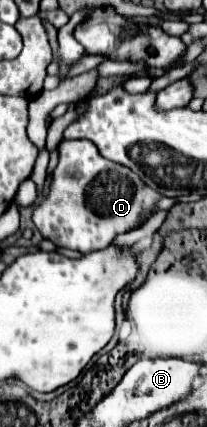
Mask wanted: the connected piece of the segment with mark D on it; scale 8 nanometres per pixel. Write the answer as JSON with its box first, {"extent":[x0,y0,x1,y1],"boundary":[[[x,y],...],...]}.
{"extent":[31,141,161,253],"boundary":[[[61,141],[59,165],[53,171],[49,195],[33,207],[31,221],[57,247],[91,253],[105,249],[117,235],[141,227],[143,213],[153,211],[161,197],[159,191],[139,181],[127,167],[101,157],[91,141]]]}

